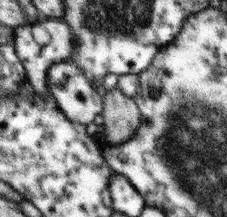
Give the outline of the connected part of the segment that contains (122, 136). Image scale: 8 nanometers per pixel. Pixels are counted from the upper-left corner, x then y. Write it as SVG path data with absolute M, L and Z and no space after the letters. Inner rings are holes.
M117 87L103 96L106 143L110 146L126 143L142 123L141 113L134 98L126 96Z

